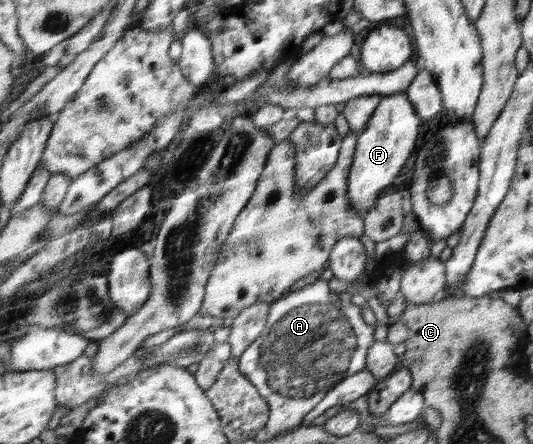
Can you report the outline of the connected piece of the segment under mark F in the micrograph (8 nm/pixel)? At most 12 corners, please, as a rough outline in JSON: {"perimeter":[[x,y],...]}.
{"perimeter":[[406,92],[381,98],[357,136],[348,195],[365,215],[419,135]]}

